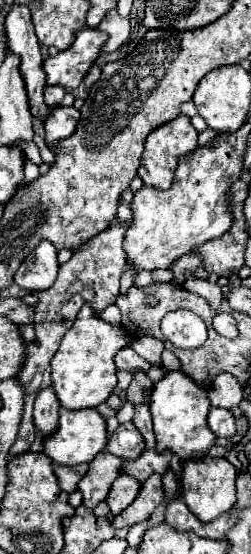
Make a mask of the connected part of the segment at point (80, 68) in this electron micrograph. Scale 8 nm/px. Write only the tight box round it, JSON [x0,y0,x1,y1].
[43,29,107,91]

